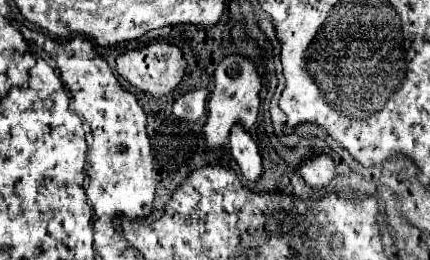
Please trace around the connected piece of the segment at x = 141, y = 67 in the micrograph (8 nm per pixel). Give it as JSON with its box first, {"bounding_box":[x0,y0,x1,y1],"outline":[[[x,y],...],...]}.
{"bounding_box":[116,42,188,98],"outline":[[[164,42],[132,49],[130,52],[120,54],[116,58],[118,74],[124,80],[128,80],[132,86],[136,86],[138,90],[150,92],[156,98],[170,94],[180,84],[180,80],[182,80],[182,76],[186,72],[186,66],[188,64],[186,64],[186,60],[182,56],[182,50],[178,46],[174,46],[174,44],[164,44]]]}

